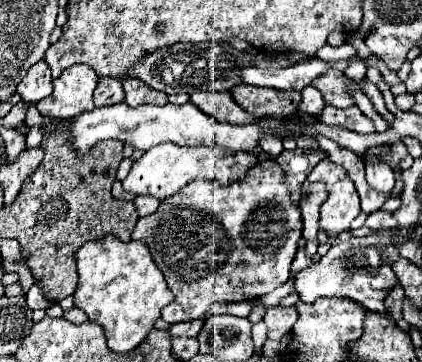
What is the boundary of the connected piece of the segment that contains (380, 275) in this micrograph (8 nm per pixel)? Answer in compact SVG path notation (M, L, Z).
M379 231L369 237L353 237L349 241L335 241L335 245L321 257L317 263L295 273L295 293L303 303L313 303L317 297L349 297L359 301L373 313L379 313L395 323L385 307L387 295L397 287L397 277L391 271L391 263L399 259L397 249L391 245L391 239L405 241L405 237L395 235L393 231Z

